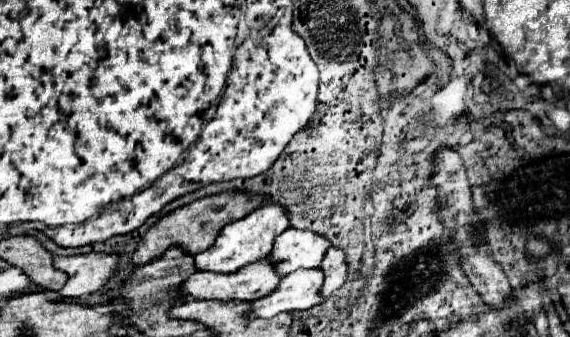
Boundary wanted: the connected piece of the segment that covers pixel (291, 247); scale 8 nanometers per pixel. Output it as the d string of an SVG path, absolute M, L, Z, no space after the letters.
M284 230L266 256L278 274L286 276L298 268L318 268L324 250L328 250L330 242L324 236L318 236L310 230Z

